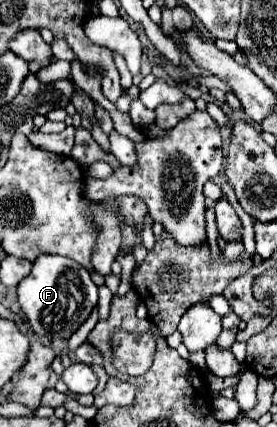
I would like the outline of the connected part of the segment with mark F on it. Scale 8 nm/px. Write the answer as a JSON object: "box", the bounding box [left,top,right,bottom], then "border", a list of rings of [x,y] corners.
{"box":[18,255,98,339],"border":[[[42,255],[34,261],[32,273],[18,285],[18,301],[36,335],[68,339],[96,307],[98,287],[90,279],[90,273],[72,259]]]}

